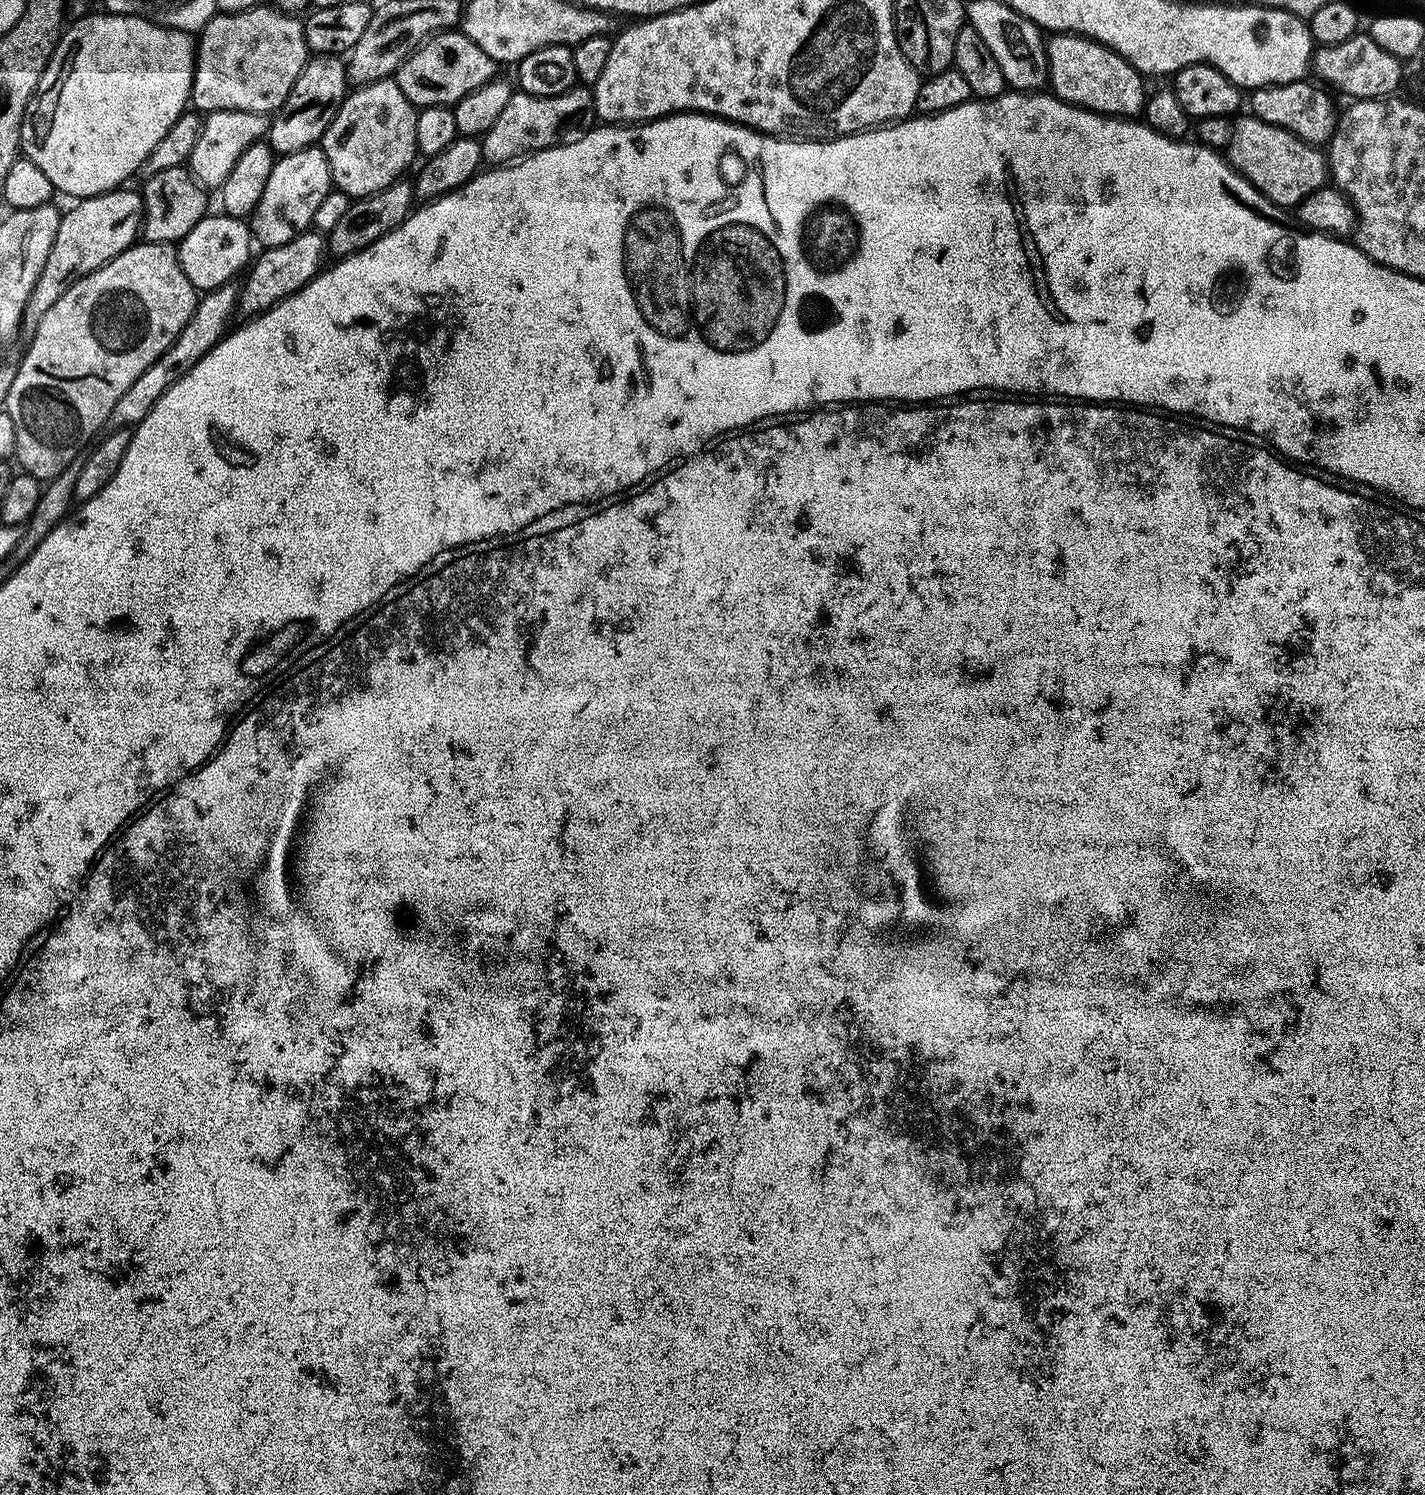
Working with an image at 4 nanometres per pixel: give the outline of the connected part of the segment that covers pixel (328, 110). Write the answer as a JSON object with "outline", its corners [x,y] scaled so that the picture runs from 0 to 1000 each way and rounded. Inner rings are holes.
{"outline":[[[220,37],[214,43],[212,49],[209,49],[209,55],[204,58],[201,68],[190,78],[187,93],[192,102],[203,104],[209,100],[224,97],[245,61],[242,41],[238,37]]]}

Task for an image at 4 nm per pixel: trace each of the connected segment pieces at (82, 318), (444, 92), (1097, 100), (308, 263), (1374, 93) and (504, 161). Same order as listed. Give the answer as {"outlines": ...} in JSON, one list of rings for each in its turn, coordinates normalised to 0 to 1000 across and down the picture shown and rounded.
{"outlines":[[[[96,162],[76,177],[52,188],[49,194],[29,210],[7,258],[4,275],[10,282],[13,293],[11,310],[14,310],[19,318],[29,322],[42,318],[55,302],[65,296],[65,291],[75,284],[83,266],[119,234],[131,215],[133,215],[138,200],[139,194],[131,186],[124,166],[120,163]]],[[[312,20],[293,31],[284,39],[276,49],[279,60],[285,63],[290,72],[294,74],[302,71],[319,71],[327,63],[345,56],[349,51],[349,43],[341,33],[333,31],[324,20]]],[[[741,23],[735,27],[735,56],[738,64],[773,78],[797,79],[803,74],[804,52],[790,39],[763,24]]],[[[221,154],[210,155],[204,162],[198,162],[198,165],[185,167],[176,175],[173,183],[174,188],[170,190],[167,201],[168,211],[179,213],[184,209],[189,209],[193,203],[197,203],[201,198],[214,193],[220,185],[225,184],[228,176],[227,171],[229,172],[228,156]]],[[[952,23],[939,31],[926,31],[923,33],[920,47],[923,53],[933,60],[938,59],[949,67],[970,67],[980,64],[985,54],[986,43],[978,36],[973,36],[967,28],[959,23]]],[[[405,58],[389,66],[380,66],[362,60],[355,74],[352,74],[347,84],[344,84],[344,87],[338,92],[340,106],[345,111],[356,111],[381,99],[406,95],[406,92],[415,88],[419,83],[415,58]]]]}

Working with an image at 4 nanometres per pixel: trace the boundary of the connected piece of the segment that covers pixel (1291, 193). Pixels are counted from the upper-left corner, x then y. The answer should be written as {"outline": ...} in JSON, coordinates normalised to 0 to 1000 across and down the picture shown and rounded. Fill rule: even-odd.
{"outline":[[[873,77],[865,82],[865,92],[860,100],[860,106],[869,117],[874,118],[899,140],[909,140],[917,131],[930,125],[933,120],[932,108],[924,97],[918,96],[897,84],[891,84],[891,82],[886,82],[880,77]]]}

